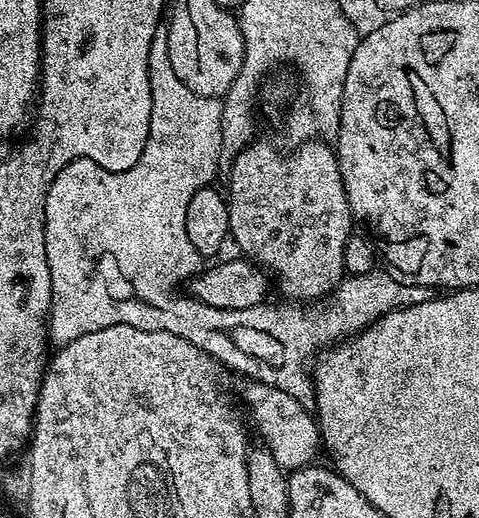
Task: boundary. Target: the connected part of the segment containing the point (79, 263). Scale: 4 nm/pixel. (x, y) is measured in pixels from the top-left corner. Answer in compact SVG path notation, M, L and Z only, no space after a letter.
M158 26L155 30L155 38L151 38L151 50L147 54L147 66L149 67L149 81L151 82L151 126L147 134L147 146L143 146L143 154L139 154L139 162L131 166L131 170L122 172L112 172L103 166L99 166L94 160L79 158L73 160L51 182L49 195L45 201L45 245L47 246L47 262L51 270L51 310L49 311L49 339L54 345L60 346L75 342L75 338L83 338L83 334L91 334L95 330L103 330L107 326L135 326L135 330L155 330L156 332L166 332L187 338L191 346L199 346L208 356L213 357L218 364L226 369L231 368L239 372L249 380L257 380L261 384L273 386L283 392L294 396L300 404L309 406L314 403L313 398L313 378L311 375L311 361L322 350L348 338L356 336L362 332L369 324L374 324L377 320L382 320L389 312L394 312L407 306L415 306L419 302L432 300L435 292L432 288L420 288L414 284L404 284L395 279L388 271L374 270L367 274L358 276L346 275L337 283L336 288L328 296L309 303L301 302L280 302L273 305L270 302L262 302L244 308L243 310L223 310L215 306L207 306L199 302L195 297L186 294L184 291L177 292L177 287L198 275L203 268L203 258L195 246L191 246L191 238L187 238L187 202L195 198L195 194L201 188L208 188L214 183L213 179L217 176L217 167L223 164L221 158L221 147L223 146L223 106L221 100L215 96L204 96L195 94L191 86L186 86L175 74L175 69L171 66L171 54L167 50L167 27Z

